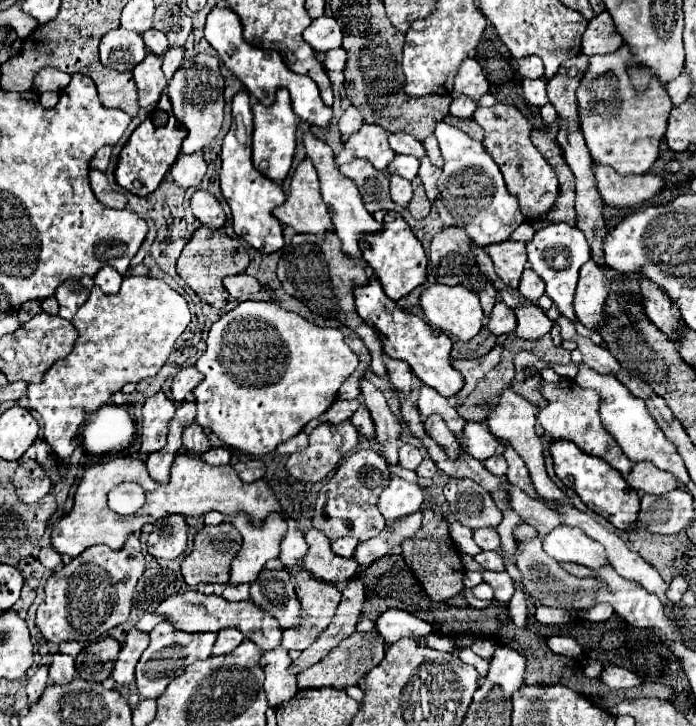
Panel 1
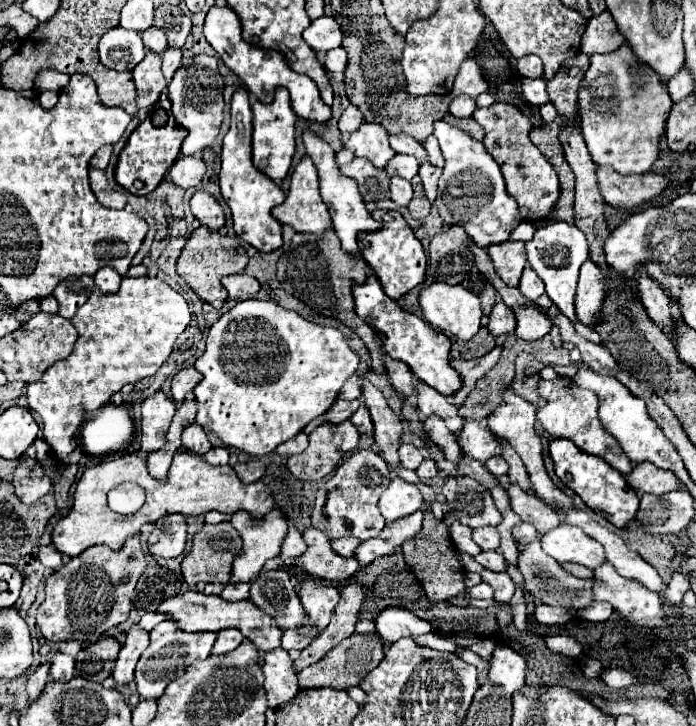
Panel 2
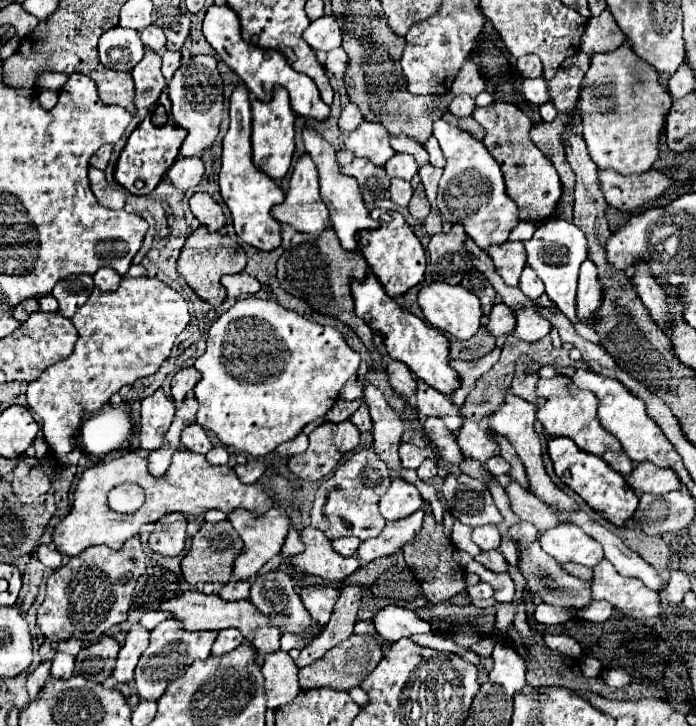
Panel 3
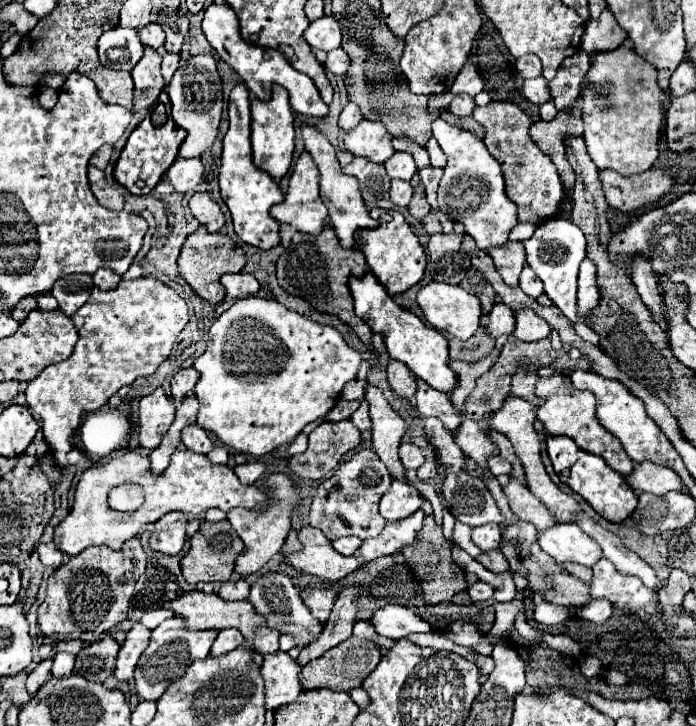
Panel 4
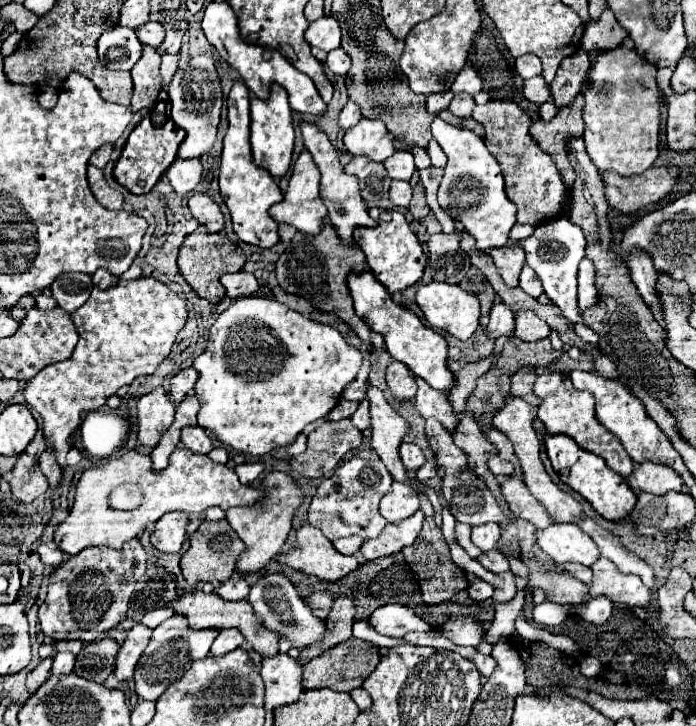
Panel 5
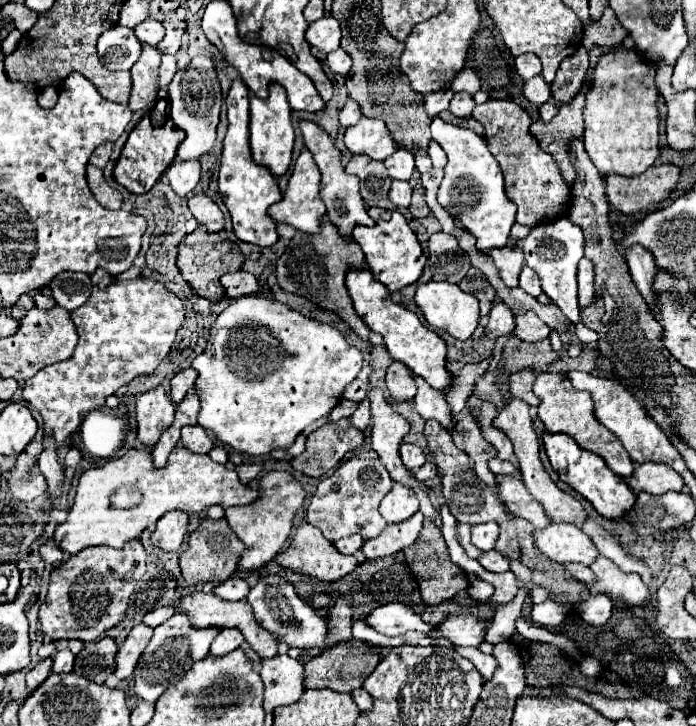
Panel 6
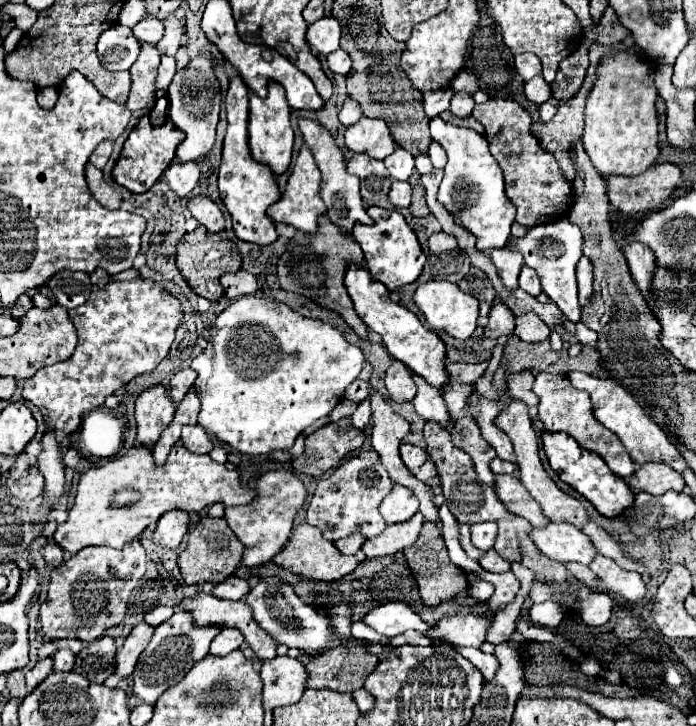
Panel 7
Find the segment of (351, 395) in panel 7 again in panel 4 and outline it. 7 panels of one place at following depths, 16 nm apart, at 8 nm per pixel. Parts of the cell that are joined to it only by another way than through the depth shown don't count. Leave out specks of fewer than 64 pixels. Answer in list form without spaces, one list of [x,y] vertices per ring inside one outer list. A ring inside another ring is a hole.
[[[364,360],[362,366],[360,366],[360,372],[354,376],[354,380],[350,380],[346,386],[344,386],[344,392],[340,392],[340,396],[344,400],[362,400],[364,398],[364,388],[366,388],[366,374],[368,374],[370,366],[368,362]]]

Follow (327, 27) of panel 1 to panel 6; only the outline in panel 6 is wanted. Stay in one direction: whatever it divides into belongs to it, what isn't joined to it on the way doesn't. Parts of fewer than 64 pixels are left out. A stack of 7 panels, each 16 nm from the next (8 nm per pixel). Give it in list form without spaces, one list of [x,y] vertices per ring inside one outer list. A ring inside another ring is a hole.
[[[332,16],[312,22],[306,30],[306,42],[324,54],[340,48],[340,24]]]

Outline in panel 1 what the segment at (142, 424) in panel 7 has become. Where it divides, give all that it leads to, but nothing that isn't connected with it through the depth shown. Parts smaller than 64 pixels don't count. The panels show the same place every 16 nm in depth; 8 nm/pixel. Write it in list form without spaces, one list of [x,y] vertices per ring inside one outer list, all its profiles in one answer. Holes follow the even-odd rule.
[[[158,392],[150,396],[144,402],[144,422],[142,422],[142,434],[140,434],[140,452],[152,454],[164,448],[166,434],[168,434],[168,422],[174,416],[174,404],[164,396],[164,392]]]

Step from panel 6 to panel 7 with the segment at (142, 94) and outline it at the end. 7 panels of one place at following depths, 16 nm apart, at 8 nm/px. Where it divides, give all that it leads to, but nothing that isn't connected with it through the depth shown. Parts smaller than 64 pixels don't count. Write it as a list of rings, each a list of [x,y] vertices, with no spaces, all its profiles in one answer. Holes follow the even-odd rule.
[[[142,44],[136,64],[130,68],[132,74],[132,92],[128,98],[128,108],[132,112],[144,108],[150,100],[156,98],[156,74],[160,66],[160,52],[150,44]]]

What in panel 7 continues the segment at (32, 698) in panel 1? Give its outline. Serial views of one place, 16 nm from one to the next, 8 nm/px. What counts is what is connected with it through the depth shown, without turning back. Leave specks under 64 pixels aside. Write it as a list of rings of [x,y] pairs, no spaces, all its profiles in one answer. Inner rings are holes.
[[[52,658],[40,660],[40,662],[26,674],[26,686],[28,686],[28,690],[32,692],[50,672],[52,672]]]

